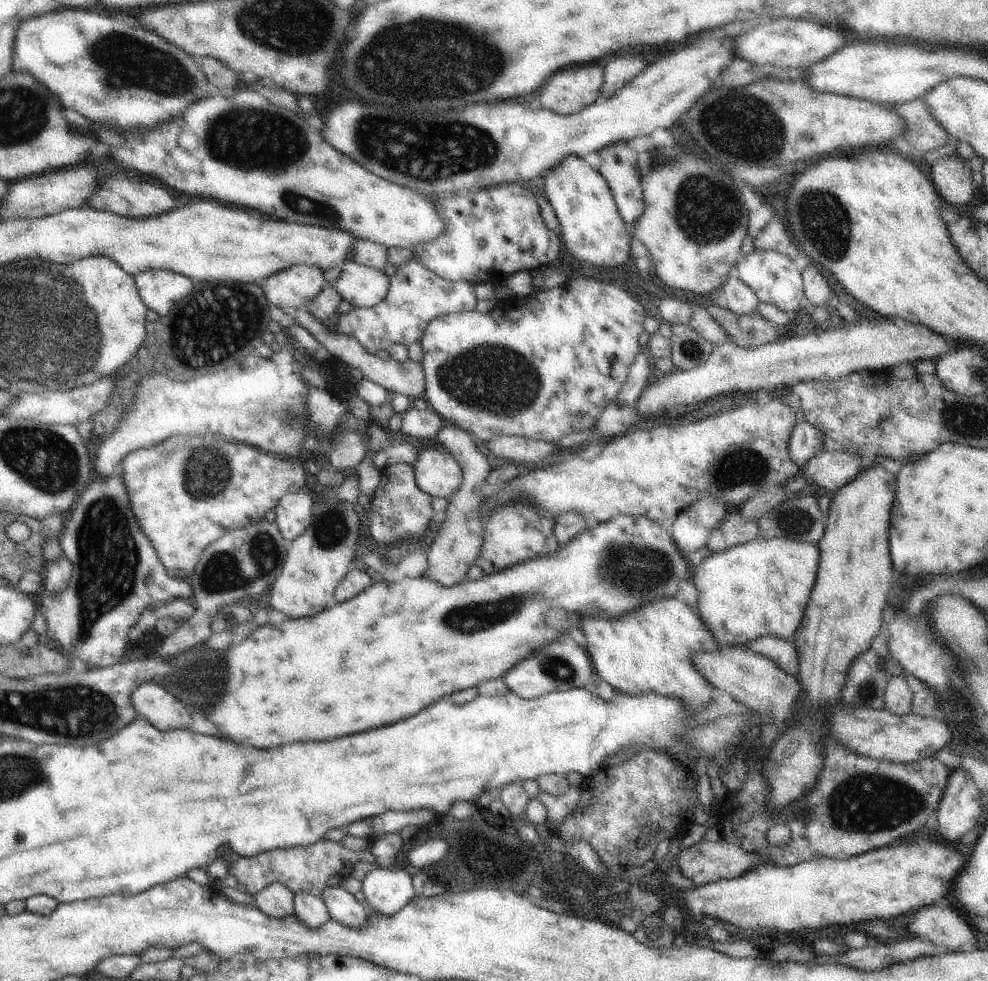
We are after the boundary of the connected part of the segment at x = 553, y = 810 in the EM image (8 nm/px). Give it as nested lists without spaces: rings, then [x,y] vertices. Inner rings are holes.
[[[571,786],[562,796],[554,796],[544,790],[539,790],[536,799],[541,800],[547,806],[546,825],[552,834],[577,807],[580,795],[580,788]]]

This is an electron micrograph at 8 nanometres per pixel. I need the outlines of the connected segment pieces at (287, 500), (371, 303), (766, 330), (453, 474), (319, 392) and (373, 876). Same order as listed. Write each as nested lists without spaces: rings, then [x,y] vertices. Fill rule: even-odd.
[[[307,489],[296,493],[286,494],[278,506],[276,512],[276,524],[284,541],[290,544],[294,541],[312,522],[312,500]]]
[[[348,261],[340,278],[327,284],[352,306],[373,308],[386,298],[390,277],[383,270]]]
[[[714,303],[708,307],[707,312],[724,328],[730,338],[729,342],[742,348],[757,348],[781,338],[779,327],[758,312],[740,316]]]
[[[436,448],[422,449],[413,468],[416,485],[432,497],[448,498],[462,484],[463,473],[458,462]]]
[[[310,388],[308,394],[308,412],[317,438],[327,438],[334,431],[340,416],[349,411],[346,400],[333,395],[329,390],[322,388]]]
[[[375,868],[362,882],[364,905],[371,912],[392,916],[415,898],[412,876],[399,868]]]

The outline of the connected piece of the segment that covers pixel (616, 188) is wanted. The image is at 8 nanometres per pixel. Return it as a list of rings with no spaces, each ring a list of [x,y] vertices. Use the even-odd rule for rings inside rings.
[[[614,142],[597,153],[602,158],[599,174],[612,190],[620,217],[625,224],[636,224],[646,208],[638,178],[641,155],[632,150],[628,142]]]

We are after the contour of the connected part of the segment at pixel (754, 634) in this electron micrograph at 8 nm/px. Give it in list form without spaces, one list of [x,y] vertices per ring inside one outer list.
[[[756,537],[714,553],[701,562],[692,583],[699,591],[698,610],[715,638],[746,643],[763,636],[796,638],[818,570],[818,545],[786,537]]]

